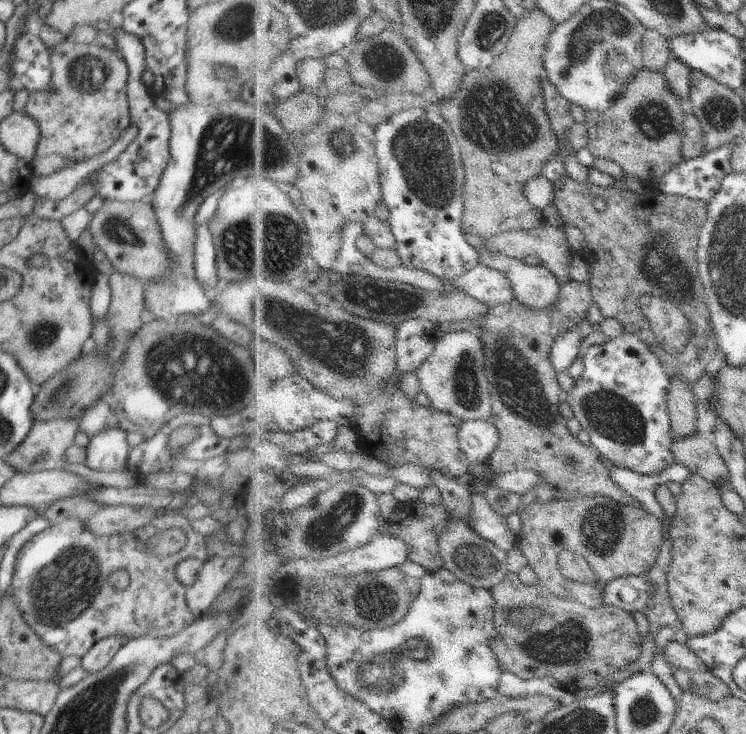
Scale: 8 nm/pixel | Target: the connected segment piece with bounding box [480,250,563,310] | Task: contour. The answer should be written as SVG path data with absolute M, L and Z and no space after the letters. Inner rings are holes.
M490 250L481 252L480 264L504 271L514 284L515 299L532 310L554 306L562 296L560 278L543 264L528 265L525 260L506 254L492 255Z

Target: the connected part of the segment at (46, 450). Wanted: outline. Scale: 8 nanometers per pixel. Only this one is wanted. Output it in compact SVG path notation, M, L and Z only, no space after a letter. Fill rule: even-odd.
M56 418L32 425L26 440L6 457L18 473L65 468L64 452L73 444L81 418Z

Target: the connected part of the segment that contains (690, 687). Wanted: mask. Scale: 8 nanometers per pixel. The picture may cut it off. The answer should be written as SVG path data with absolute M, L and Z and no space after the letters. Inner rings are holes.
M673 669L675 680L682 692L694 692L696 696L716 702L730 695L730 688L710 671L696 672L684 669Z

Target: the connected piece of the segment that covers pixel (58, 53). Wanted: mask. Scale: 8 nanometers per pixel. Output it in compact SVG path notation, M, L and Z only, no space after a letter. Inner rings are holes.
M65 40L50 49L50 68L52 68L52 92L30 91L25 114L32 116L40 126L40 138L36 145L34 158L68 156L82 162L108 150L120 132L132 124L129 113L127 86L129 70L124 59L115 55L109 48L98 42L75 43Z

